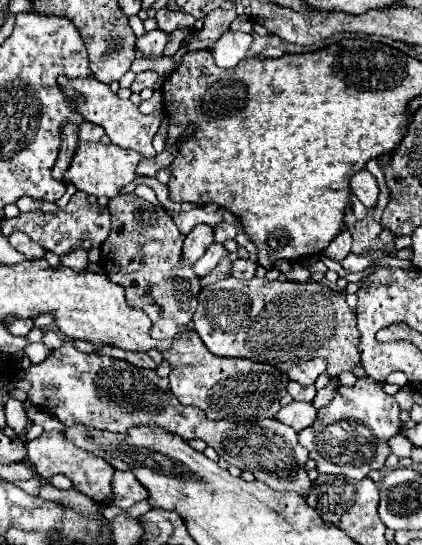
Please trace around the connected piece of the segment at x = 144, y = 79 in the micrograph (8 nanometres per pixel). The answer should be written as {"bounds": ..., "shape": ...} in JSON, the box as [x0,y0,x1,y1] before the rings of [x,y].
{"bounds":[132,70,158,92],"shape":[[[148,70],[148,72],[142,72],[142,74],[136,74],[134,82],[132,82],[132,92],[142,92],[144,88],[152,88],[156,86],[156,80],[158,80],[158,74],[154,70]]]}

